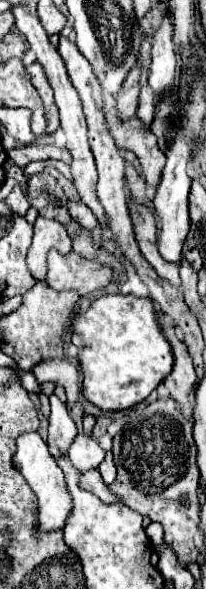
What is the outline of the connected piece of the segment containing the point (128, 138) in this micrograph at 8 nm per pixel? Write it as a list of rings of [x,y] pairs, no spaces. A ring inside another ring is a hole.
[[[106,111],[106,121],[110,127],[110,135],[114,137],[120,149],[130,149],[138,155],[140,165],[144,169],[144,181],[148,187],[156,189],[160,183],[160,173],[164,169],[164,151],[158,147],[156,137],[150,131],[142,129],[140,119],[130,119],[126,123],[118,123],[116,111]]]

